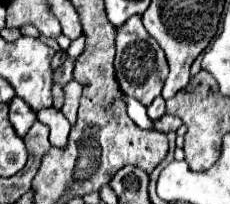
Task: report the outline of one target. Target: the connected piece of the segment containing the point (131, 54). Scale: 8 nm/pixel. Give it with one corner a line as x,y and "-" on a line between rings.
132,16
124,26
118,28
116,36
116,78
126,96
134,96
144,106
150,106
150,102
160,96
164,80
168,76
168,62
164,58
164,52
160,50
160,44
144,30
142,18

